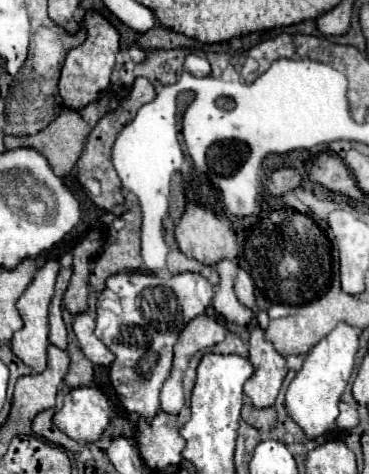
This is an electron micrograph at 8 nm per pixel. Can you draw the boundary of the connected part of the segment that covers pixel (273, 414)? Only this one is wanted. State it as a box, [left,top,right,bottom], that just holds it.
[241,405,277,431]

